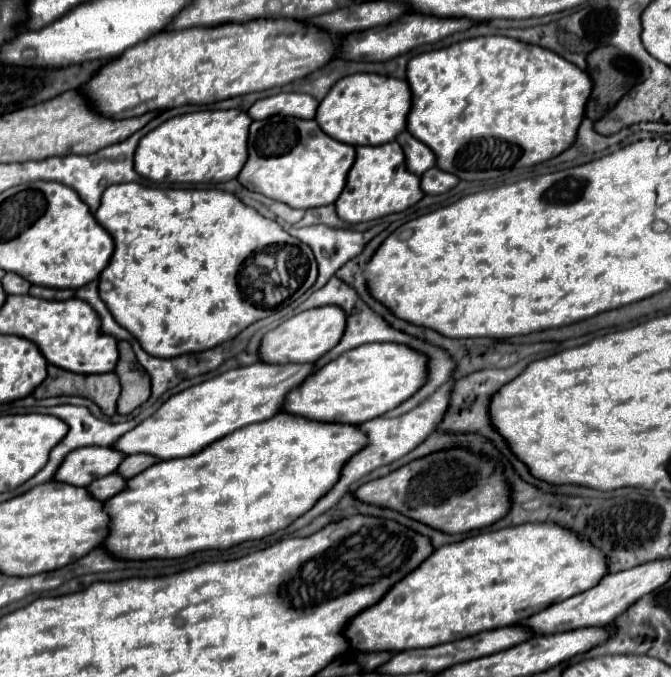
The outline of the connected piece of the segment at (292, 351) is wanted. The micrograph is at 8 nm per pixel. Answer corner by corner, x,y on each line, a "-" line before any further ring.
322,305
320,309
308,309
302,311
284,323
280,323
276,329
268,331
262,339
260,355
262,361
270,363
314,363
318,361
340,337
344,335
344,309
336,309
336,305

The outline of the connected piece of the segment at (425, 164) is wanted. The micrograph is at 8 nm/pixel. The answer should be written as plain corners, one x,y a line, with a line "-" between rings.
408,131
400,133
400,135
396,137
396,141
398,141
400,147
404,149
408,171
412,171
412,173
416,173
416,175
422,175
426,169
434,167
434,163
436,163
434,153
432,153
424,143
420,143
418,139
414,139

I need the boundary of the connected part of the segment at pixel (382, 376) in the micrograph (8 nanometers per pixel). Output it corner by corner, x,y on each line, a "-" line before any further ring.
372,343
342,353
314,375
310,375
300,389
288,393
284,411
302,415
314,421
364,423
386,411
398,407
420,391
428,381
428,357
416,349
396,343

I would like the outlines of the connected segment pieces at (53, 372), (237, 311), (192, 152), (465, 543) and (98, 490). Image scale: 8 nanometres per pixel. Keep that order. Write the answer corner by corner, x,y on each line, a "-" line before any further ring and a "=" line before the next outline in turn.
48,365
48,377
44,383
32,393
36,399
56,397
56,395
80,395
92,399
104,415
116,413
116,401
120,395
120,381
116,373
100,373
100,375
78,375
68,373
60,367
=
120,183
112,185
102,195
102,205
94,213
98,223
114,237
116,249
108,263
108,267
100,273
100,297
108,305
114,319
128,329
140,345
146,349
146,353
152,353
154,357
178,357
180,353
198,353
210,347
218,347
226,341
232,341
238,333
242,333
248,325
272,315
284,305
290,305
300,295
304,295
318,277
318,263
314,259
314,253
308,245
304,245
300,239
288,235
276,221
262,217
256,209
246,207
238,197
234,197
228,191
218,189
154,189
154,187
142,187
138,183
=
238,109
228,111
196,111
168,119
148,135
144,135
134,153
134,169
148,181
154,183
224,183
238,177
246,163
246,139
252,119
=
518,525
500,531
488,531
466,537
458,543
444,545
432,553
412,575
398,581
372,609
358,613
344,631
350,645
360,651
406,651
414,647
434,647
458,641
488,629
516,625
544,607
592,589
608,575
604,553
592,549
588,541
580,541
576,533
560,529
560,525
=
116,473
96,479
88,485
88,491
100,501
108,501
110,497
118,495
122,489
126,489
126,481
124,481
124,477
116,477

